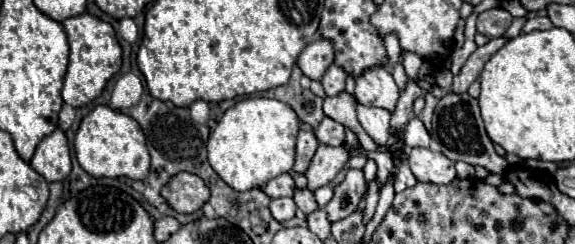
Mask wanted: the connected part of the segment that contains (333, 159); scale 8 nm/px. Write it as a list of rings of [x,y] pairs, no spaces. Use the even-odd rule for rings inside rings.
[[[319,146],[309,164],[309,170],[305,172],[305,176],[309,180],[307,188],[317,190],[317,188],[329,184],[335,178],[335,174],[345,166],[349,154],[351,152],[347,152],[343,146],[339,146],[339,148]]]

